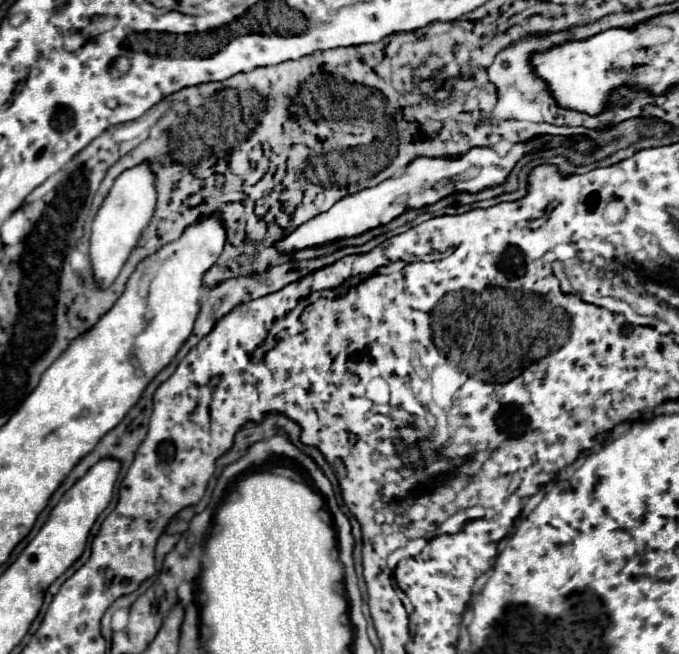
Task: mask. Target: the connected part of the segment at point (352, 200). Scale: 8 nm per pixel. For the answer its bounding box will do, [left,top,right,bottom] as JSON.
[276,136,570,252]

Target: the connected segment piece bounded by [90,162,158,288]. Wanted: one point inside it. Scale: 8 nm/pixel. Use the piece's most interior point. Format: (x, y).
(129, 207)

